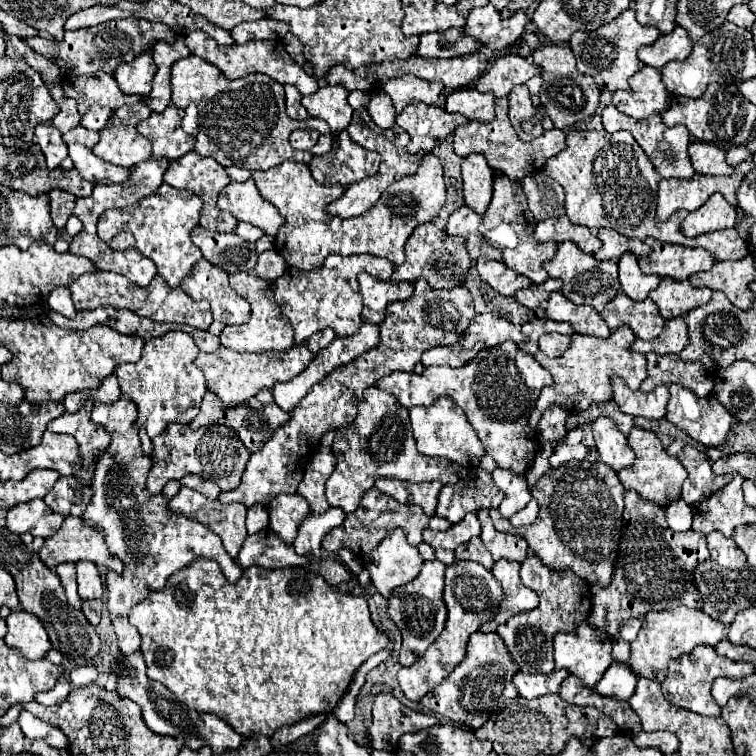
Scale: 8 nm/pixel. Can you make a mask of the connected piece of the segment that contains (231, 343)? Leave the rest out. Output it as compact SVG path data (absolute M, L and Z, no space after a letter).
M237 271L229 277L231 287L241 295L247 297L251 305L251 317L247 323L237 325L237 327L225 327L221 333L221 345L231 349L231 351L267 351L267 349L291 349L293 347L293 331L291 325L287 323L287 317L281 315L279 305L273 299L273 283L263 281L255 275Z

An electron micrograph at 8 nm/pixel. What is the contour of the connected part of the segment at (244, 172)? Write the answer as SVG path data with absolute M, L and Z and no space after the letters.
M233 165L230 167L226 167L225 170L232 181L245 182L249 178L251 178L251 171L242 167Z

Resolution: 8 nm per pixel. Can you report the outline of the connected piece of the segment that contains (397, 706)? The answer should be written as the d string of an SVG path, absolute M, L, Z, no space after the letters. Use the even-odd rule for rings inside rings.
M379 693L373 701L371 747L393 753L403 733L427 729L433 725L437 725L437 719L433 715L411 711L409 707L399 703L391 693Z

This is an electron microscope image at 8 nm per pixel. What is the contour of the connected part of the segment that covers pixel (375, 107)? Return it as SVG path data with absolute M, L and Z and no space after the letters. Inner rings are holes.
M385 91L371 93L371 101L369 101L367 109L369 109L369 115L375 121L375 125L379 125L381 129L389 129L395 125L395 109L391 105L391 97Z

